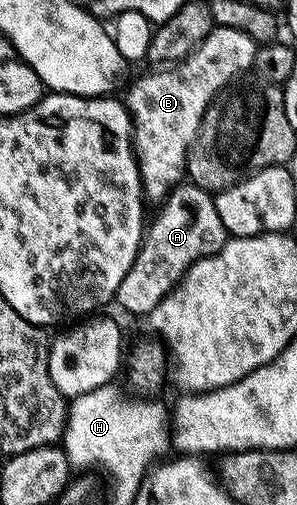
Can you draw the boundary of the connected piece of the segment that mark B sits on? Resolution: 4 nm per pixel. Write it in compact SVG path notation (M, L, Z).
M216 26L197 50L179 63L147 70L151 72L130 81L131 89L125 95L125 103L127 113L131 115L131 143L135 145L143 195L148 201L162 202L172 188L184 183L187 155L197 138L207 107L224 88L246 73L243 71L251 68L256 47L249 34Z

